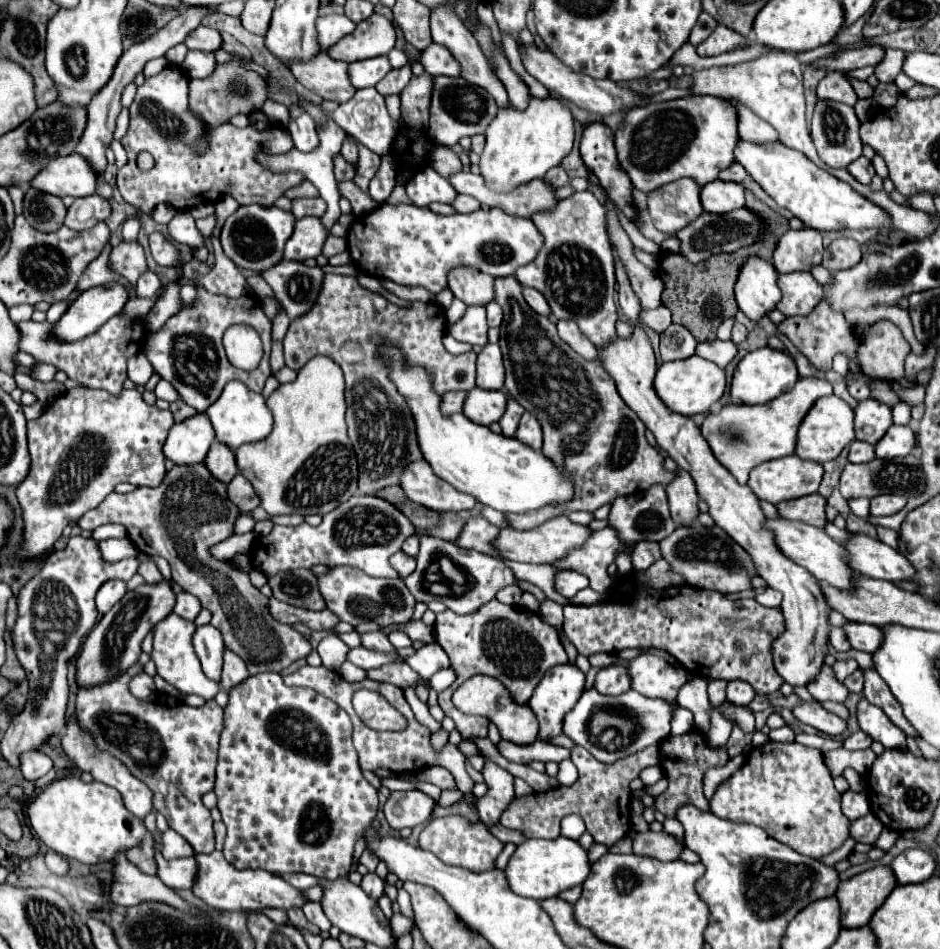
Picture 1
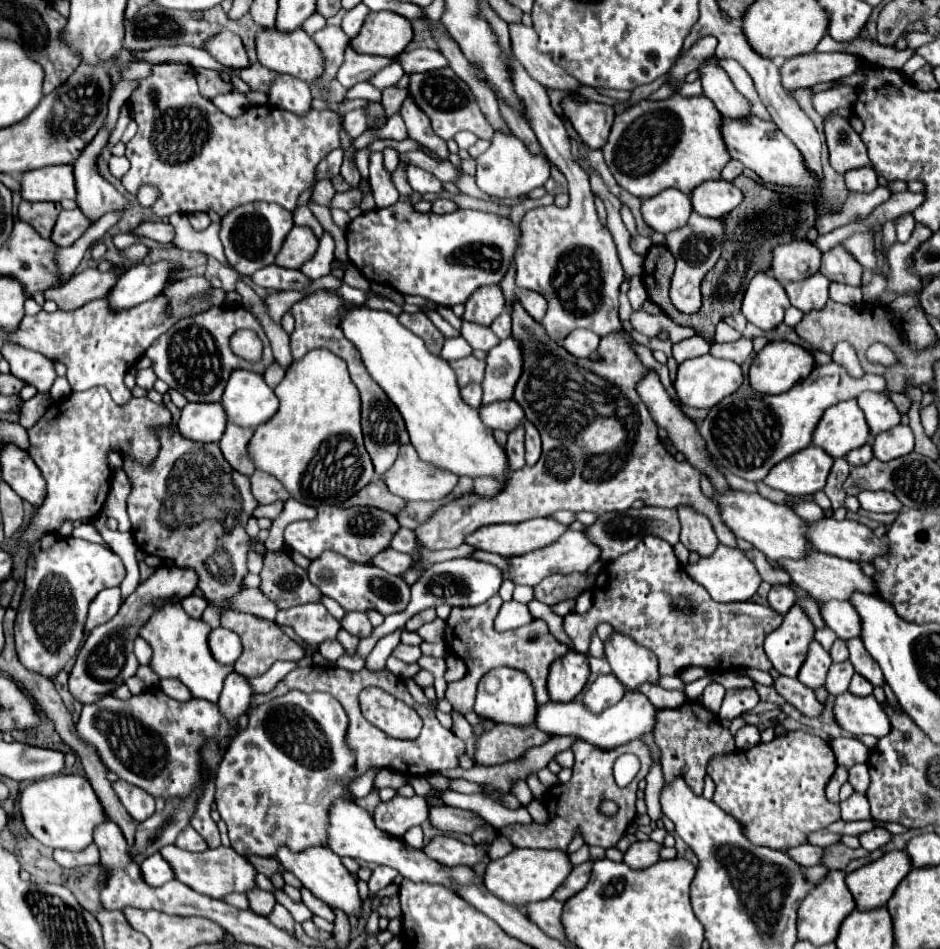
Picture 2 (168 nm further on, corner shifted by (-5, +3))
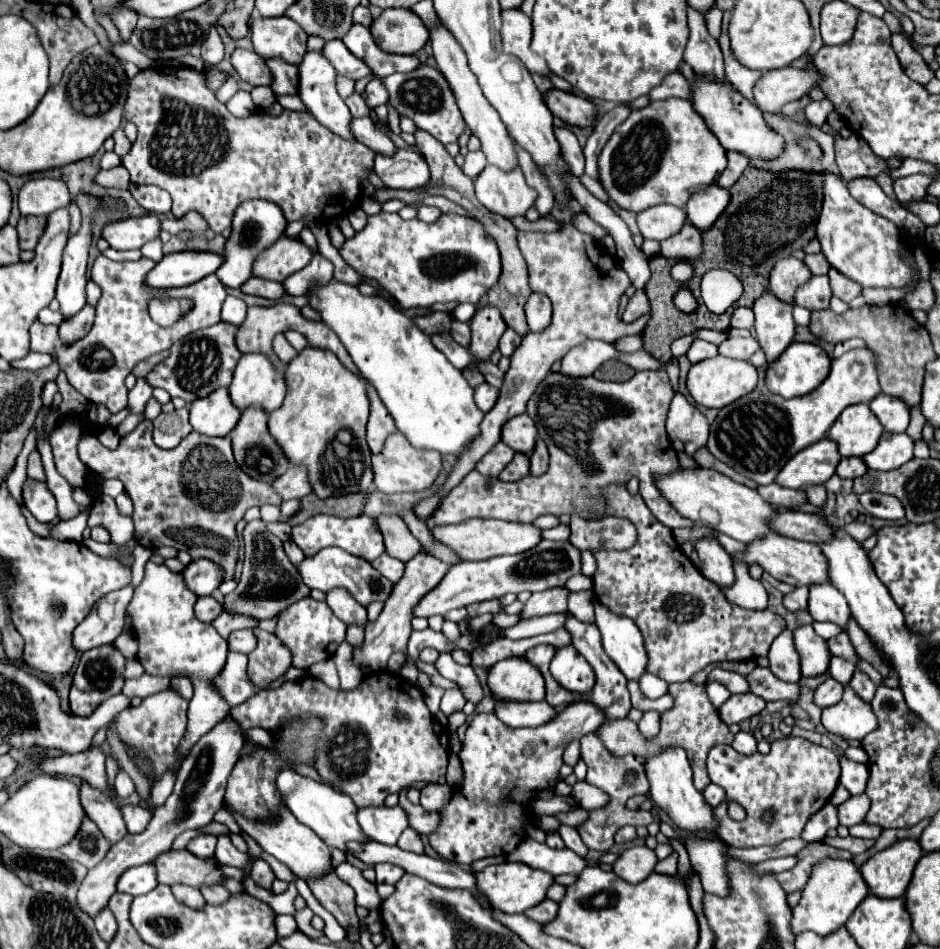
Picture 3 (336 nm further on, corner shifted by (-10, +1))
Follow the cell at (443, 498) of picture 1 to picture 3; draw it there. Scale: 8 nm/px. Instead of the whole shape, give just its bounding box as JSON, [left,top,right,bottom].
[372,431,442,493]

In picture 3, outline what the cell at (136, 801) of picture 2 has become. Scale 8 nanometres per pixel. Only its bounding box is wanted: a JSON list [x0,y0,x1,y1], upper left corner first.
[122,805,152,833]

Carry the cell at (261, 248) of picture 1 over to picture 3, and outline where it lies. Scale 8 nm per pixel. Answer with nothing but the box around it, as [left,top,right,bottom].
[216,201,286,287]

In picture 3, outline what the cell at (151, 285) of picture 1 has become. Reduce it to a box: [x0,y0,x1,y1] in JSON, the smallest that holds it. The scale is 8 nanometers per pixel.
[140,238,164,263]

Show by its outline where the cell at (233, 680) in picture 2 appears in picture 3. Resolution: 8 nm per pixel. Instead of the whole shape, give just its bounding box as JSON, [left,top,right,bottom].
[76,717,244,917]

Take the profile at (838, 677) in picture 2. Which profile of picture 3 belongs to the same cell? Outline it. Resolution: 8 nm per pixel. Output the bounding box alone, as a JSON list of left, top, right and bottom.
[814,679,844,709]

